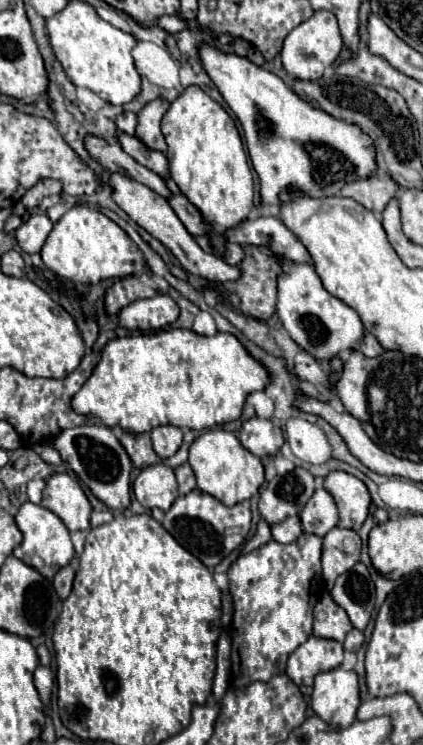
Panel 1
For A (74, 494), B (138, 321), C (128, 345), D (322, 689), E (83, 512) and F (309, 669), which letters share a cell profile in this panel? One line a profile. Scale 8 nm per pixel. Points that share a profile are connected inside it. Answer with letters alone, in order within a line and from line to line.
A E
B
C
D
F

